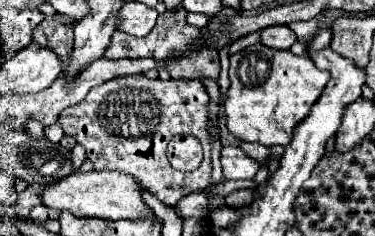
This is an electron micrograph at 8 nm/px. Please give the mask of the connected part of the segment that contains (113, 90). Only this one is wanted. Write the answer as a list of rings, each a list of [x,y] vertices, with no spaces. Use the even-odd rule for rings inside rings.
[[[129,75],[93,87],[79,105],[61,111],[57,123],[85,147],[97,171],[129,173],[151,195],[173,207],[181,197],[203,191],[211,183],[211,139],[205,129],[207,105],[209,95],[201,81],[151,81],[145,75]],[[177,133],[193,135],[203,145],[203,163],[193,173],[175,171],[165,155],[169,139]]]

